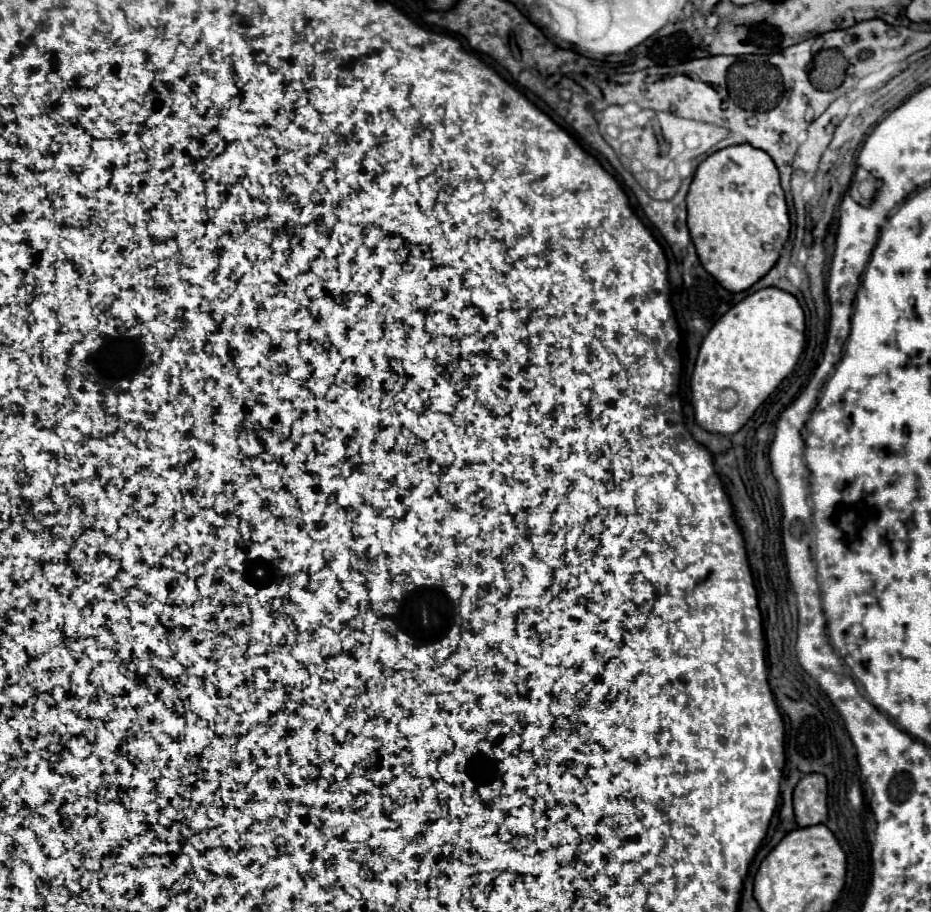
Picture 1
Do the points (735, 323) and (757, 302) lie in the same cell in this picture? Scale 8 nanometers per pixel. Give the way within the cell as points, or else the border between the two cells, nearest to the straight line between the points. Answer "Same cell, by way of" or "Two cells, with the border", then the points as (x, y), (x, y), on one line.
Same cell, by way of (754, 321)

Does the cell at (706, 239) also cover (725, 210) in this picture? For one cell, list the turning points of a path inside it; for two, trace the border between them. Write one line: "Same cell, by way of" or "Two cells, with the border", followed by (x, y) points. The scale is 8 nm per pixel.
Same cell, by way of (710, 222)

